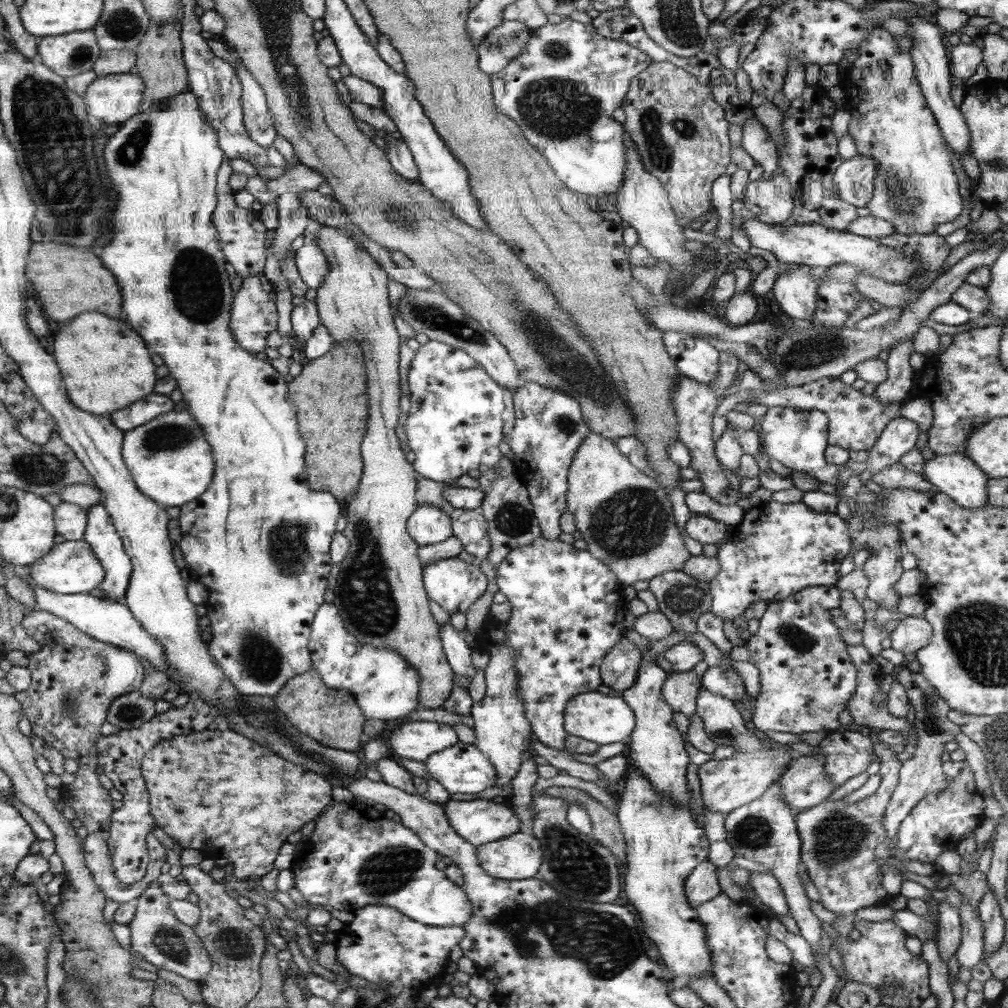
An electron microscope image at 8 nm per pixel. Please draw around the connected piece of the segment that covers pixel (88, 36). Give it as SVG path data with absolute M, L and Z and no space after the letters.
M88 30L59 35L58 37L44 37L37 46L37 52L37 60L50 67L65 80L68 76L77 76L77 74L92 69L102 51L100 44L97 43L97 36L92 30Z

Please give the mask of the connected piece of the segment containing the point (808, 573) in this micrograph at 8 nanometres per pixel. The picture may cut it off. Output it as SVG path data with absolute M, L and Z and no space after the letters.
M771 500L760 503L748 510L740 524L735 526L735 534L730 542L721 542L718 547L716 557L720 571L710 580L713 598L710 612L724 621L732 621L742 616L746 608L756 600L767 603L781 601L809 586L834 586L841 578L838 573L840 565L851 550L852 538L848 532L848 523L835 513L816 512L802 502L782 504Z

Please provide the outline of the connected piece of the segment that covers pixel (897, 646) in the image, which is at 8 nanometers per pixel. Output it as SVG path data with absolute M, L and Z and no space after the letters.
M904 617L888 638L892 642L892 650L904 654L912 654L930 645L934 635L932 625L926 619L919 617Z

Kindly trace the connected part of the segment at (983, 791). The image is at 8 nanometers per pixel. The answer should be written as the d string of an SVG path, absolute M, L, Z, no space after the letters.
M959 732L953 738L958 741L959 748L965 752L965 761L971 766L974 771L974 779L976 782L977 792L985 799L988 796L993 796L990 786L990 778L988 778L988 756L985 752L965 734Z

